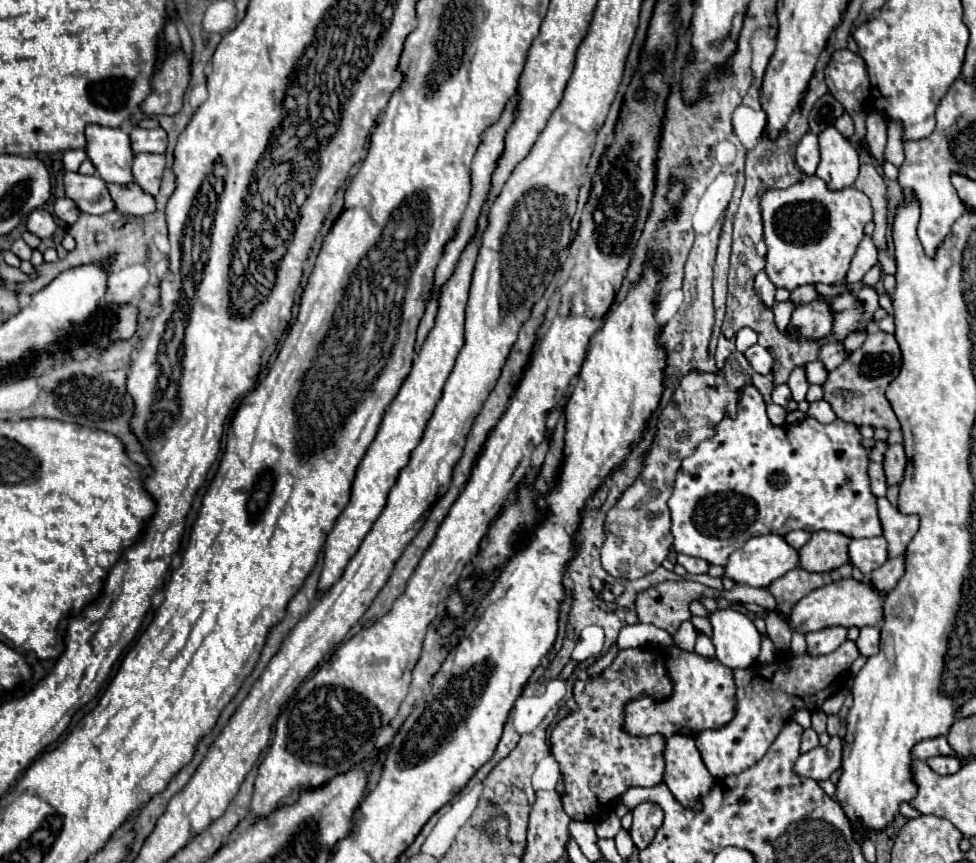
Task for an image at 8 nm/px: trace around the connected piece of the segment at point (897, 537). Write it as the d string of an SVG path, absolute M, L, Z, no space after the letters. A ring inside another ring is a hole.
M887 498L877 500L879 508L879 520L883 526L883 538L887 540L889 558L897 558L907 550L907 544L911 542L913 534L919 528L919 518L901 514L895 506L889 504Z

